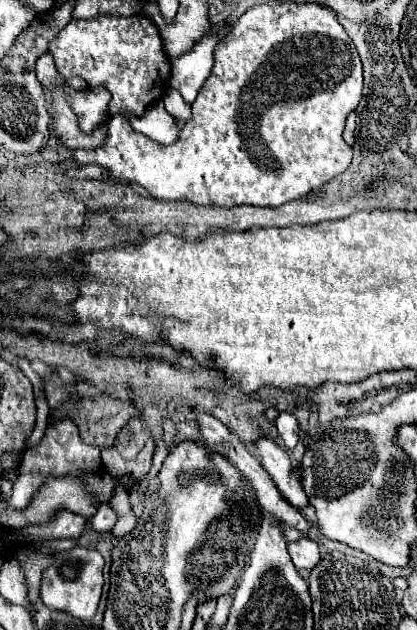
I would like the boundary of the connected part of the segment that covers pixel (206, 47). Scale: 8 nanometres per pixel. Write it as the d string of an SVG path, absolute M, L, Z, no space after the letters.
M227 27L219 31L221 37L205 37L199 41L191 51L183 53L181 57L171 61L171 87L177 89L187 103L193 103L205 77L211 73L213 67L213 51L227 35Z

